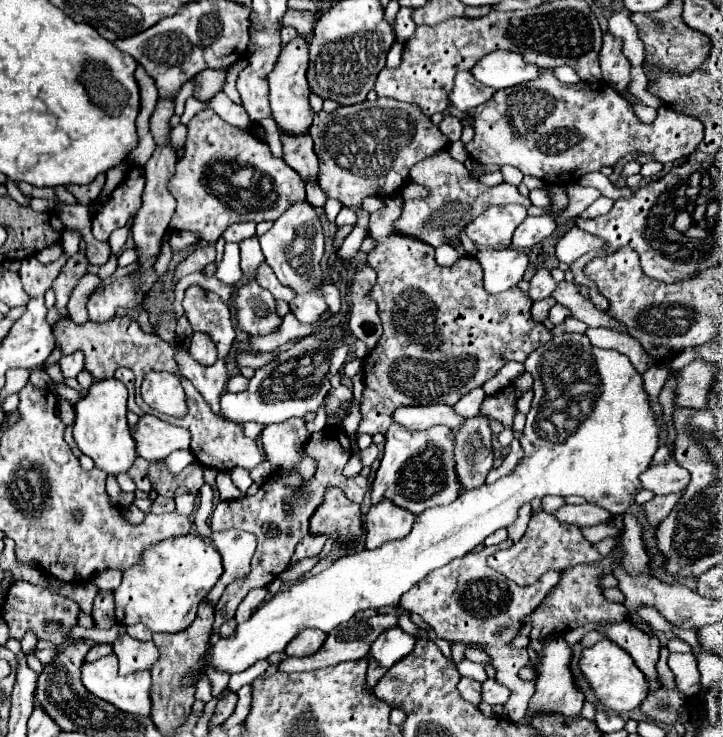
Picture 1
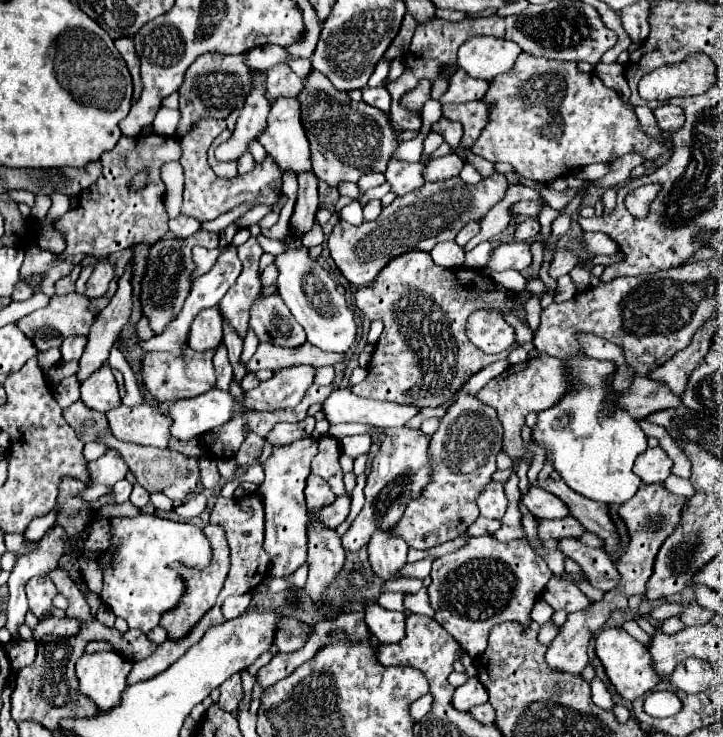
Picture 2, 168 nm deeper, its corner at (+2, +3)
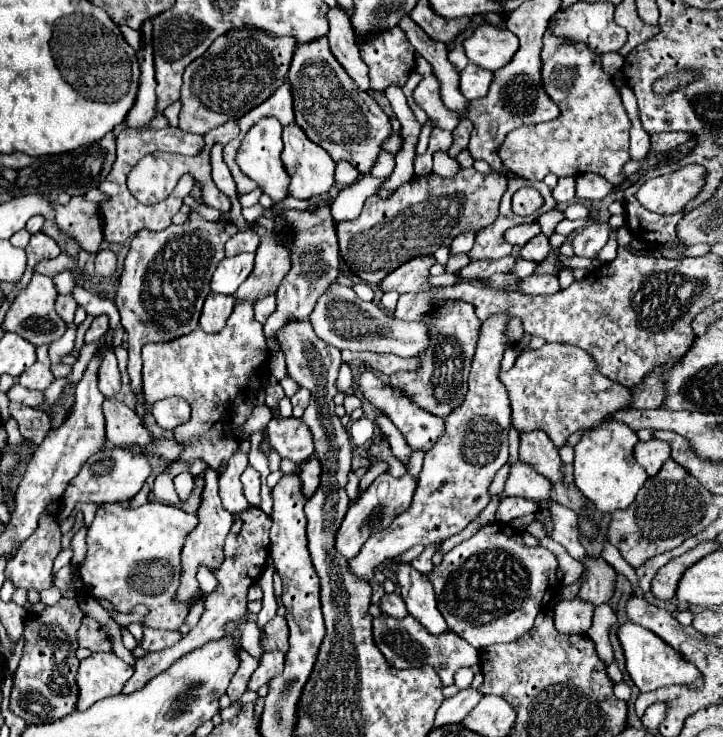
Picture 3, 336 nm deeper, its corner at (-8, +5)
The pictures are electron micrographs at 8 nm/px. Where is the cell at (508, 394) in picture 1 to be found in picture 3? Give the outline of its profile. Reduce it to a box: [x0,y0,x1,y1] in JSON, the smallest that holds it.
[500,343,630,449]

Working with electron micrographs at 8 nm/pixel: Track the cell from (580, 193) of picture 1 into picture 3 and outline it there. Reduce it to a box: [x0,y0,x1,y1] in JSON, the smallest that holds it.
[650,131,692,153]

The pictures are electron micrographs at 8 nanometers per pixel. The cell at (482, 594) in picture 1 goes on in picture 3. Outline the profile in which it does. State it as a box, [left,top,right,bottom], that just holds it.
[426,523,560,649]

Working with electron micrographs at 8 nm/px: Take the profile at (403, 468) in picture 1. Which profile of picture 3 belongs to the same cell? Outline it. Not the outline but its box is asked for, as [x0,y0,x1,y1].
[336,475,414,559]

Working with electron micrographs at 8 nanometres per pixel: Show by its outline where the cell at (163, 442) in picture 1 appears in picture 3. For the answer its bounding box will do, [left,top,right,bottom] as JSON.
[102,399,152,447]

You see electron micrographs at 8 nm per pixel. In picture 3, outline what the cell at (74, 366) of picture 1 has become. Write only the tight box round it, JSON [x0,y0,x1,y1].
[86,315,110,343]

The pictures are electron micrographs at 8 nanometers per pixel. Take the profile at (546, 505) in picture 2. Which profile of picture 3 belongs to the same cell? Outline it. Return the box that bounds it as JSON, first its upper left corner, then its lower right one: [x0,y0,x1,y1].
[502,463,550,509]

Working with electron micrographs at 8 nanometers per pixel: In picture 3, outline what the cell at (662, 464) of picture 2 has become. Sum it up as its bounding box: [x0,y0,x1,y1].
[634,439,670,475]

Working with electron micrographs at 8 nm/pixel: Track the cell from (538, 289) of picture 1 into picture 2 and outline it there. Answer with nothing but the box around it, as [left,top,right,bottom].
[548,251,580,279]

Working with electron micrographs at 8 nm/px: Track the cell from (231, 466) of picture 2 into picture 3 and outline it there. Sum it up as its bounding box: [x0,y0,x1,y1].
[242,467,260,507]

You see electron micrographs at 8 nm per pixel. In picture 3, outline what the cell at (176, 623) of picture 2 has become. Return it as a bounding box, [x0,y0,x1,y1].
[178,469,232,601]

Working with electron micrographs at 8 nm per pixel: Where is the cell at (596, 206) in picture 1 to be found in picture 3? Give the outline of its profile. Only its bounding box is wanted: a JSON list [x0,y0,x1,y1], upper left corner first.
[564,203,589,220]

